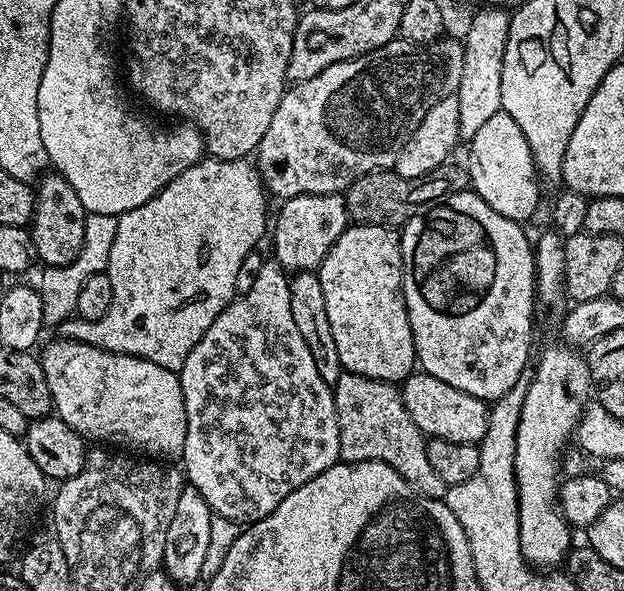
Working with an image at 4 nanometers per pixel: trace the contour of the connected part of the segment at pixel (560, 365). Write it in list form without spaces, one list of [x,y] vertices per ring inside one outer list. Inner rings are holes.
[[[557,343],[558,345],[550,345],[542,354],[537,354],[536,364],[533,366],[534,378],[529,378],[524,403],[522,404],[522,414],[520,415],[520,423],[516,431],[516,451],[514,452],[514,478],[518,484],[518,518],[520,519],[520,537],[522,554],[526,559],[540,571],[554,571],[565,562],[571,548],[570,533],[572,534],[572,526],[567,521],[565,515],[561,513],[557,504],[557,493],[560,488],[560,476],[558,477],[558,456],[562,453],[562,448],[566,445],[566,440],[575,436],[578,420],[581,419],[582,414],[592,397],[592,386],[590,383],[590,368],[586,365],[586,358],[577,348],[571,347],[565,343]]]

